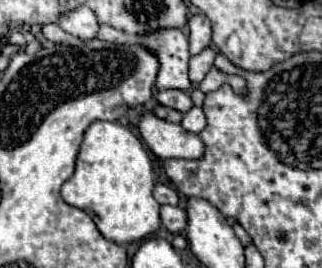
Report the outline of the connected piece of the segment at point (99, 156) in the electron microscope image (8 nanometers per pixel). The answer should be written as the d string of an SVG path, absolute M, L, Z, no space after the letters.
M94 121L84 133L76 171L62 185L62 199L86 211L108 241L126 245L146 239L160 229L160 205L152 197L152 189L154 171L140 139L120 123Z

